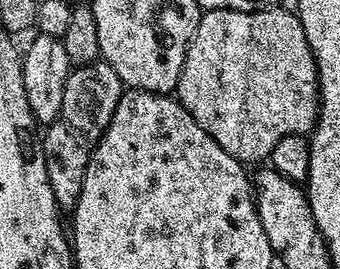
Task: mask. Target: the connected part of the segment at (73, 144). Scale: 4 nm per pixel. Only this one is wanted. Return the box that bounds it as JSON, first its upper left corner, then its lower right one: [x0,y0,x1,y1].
[42,59,125,210]

